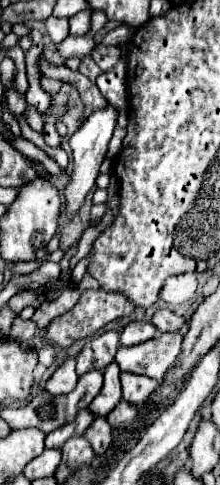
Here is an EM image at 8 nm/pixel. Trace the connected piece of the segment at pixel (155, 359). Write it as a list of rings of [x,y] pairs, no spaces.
[[[181,330],[161,332],[143,344],[121,346],[117,350],[115,362],[119,362],[121,372],[135,372],[151,376],[155,380],[163,380],[167,368],[171,368],[171,364],[181,352],[181,342]]]

